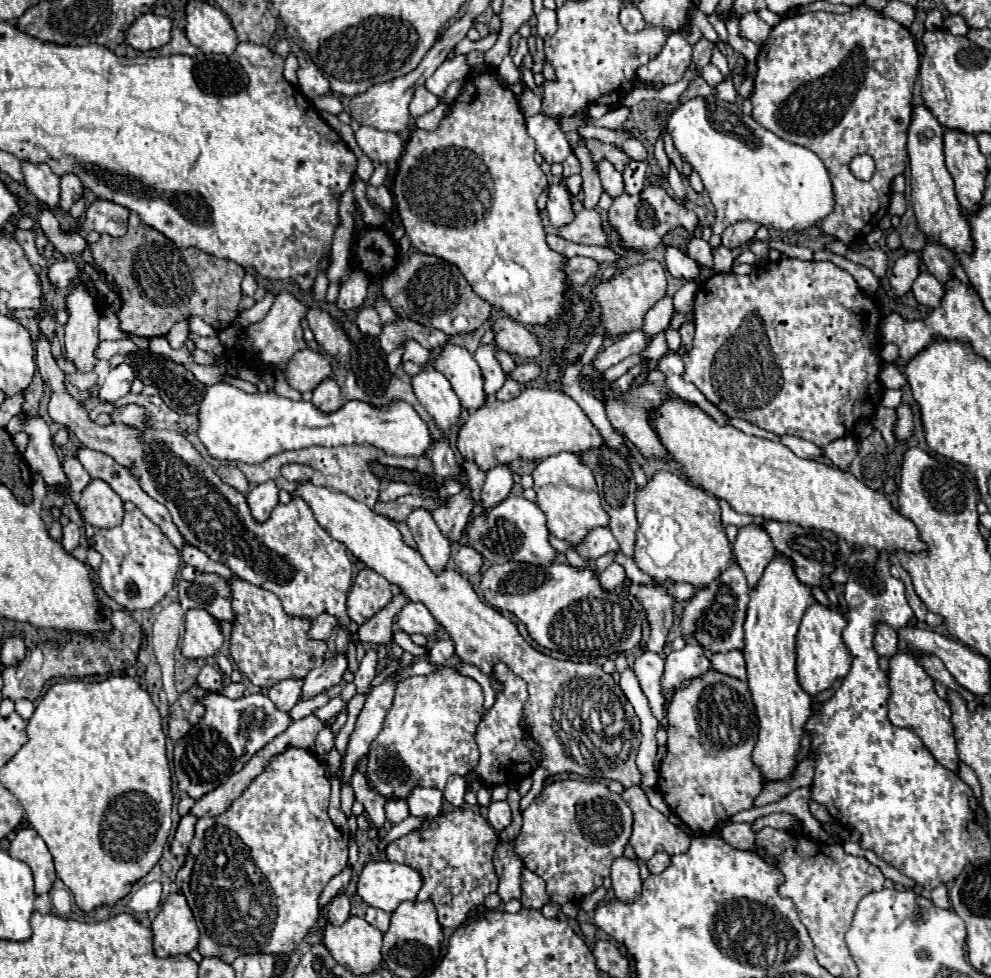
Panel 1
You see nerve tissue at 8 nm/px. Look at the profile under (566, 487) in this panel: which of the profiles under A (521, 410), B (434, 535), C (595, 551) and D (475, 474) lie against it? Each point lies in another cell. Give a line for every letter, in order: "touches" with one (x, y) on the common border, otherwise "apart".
A: touches (559, 452)
B: apart
C: touches (589, 531)
D: apart

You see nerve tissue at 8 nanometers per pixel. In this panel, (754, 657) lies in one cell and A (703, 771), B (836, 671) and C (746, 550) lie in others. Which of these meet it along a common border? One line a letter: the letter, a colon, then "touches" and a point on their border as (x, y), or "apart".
A: touches (757, 733)
B: touches (796, 654)
C: touches (763, 570)

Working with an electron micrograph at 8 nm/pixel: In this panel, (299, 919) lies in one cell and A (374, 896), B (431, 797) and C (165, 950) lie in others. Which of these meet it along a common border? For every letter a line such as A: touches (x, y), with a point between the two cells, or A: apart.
A: apart
B: apart
C: touches (193, 916)

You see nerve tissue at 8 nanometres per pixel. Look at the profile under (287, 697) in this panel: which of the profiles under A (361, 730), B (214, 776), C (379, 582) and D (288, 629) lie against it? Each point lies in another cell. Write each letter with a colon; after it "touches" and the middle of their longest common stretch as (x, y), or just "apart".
A: apart
B: touches (275, 704)
C: apart
D: touches (284, 680)

